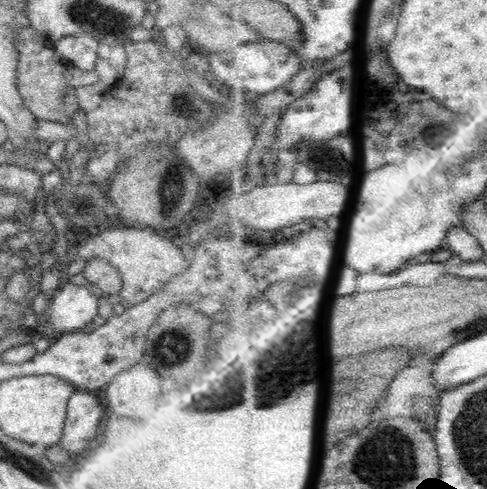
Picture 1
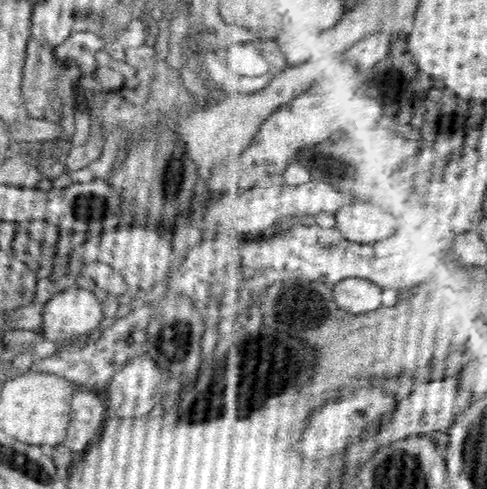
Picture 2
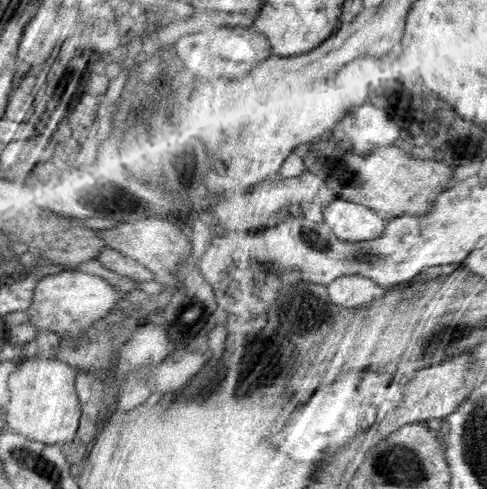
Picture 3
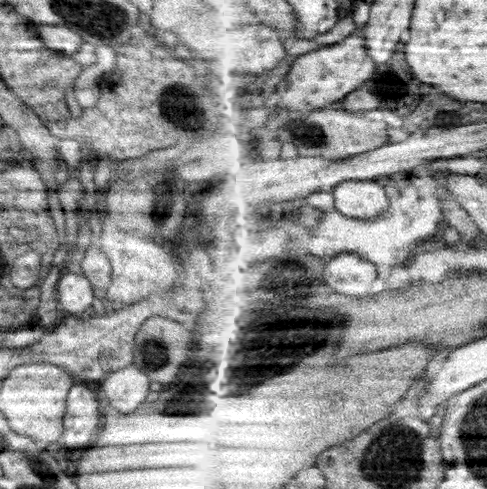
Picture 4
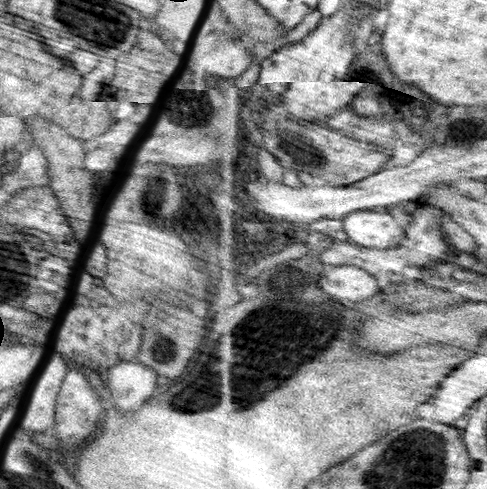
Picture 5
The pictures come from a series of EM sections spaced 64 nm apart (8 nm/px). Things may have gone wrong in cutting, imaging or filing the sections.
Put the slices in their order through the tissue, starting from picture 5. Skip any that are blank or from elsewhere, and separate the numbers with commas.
5, 4, 1, 2, 3

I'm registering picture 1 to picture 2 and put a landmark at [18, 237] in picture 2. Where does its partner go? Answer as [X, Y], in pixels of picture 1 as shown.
[16, 236]

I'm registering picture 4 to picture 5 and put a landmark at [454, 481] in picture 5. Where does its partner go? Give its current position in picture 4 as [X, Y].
[428, 478]

